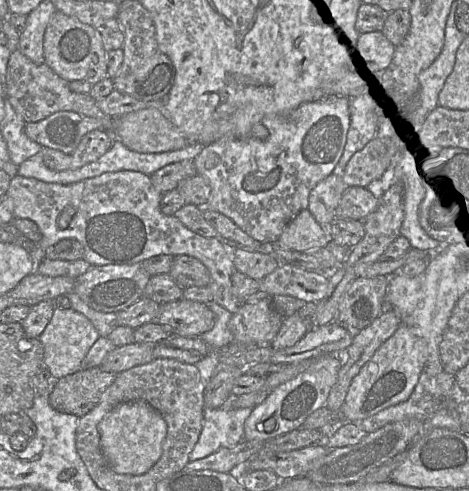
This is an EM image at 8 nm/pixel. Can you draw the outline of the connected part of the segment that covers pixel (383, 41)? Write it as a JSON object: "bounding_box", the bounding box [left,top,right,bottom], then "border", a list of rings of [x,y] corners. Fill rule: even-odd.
{"bounding_box":[358,30,396,69],"border":[[[362,30],[358,55],[368,69],[377,69],[392,65],[396,46],[393,45],[383,31]]]}

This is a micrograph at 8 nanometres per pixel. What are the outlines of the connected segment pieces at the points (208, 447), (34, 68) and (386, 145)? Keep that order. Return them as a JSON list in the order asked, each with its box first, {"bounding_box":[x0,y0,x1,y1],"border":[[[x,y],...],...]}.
[{"bounding_box":[189,395,252,461],"border":[[[233,395],[219,408],[205,407],[199,438],[189,461],[205,458],[221,448],[232,448],[244,437],[244,423],[252,408],[233,407]]]},{"bounding_box":[6,49,108,123],"border":[[[19,49],[10,54],[6,84],[11,106],[26,123],[41,121],[60,111],[73,111],[97,119],[108,117],[98,108],[96,101],[89,94],[73,92],[69,82],[59,77],[48,65],[35,64]]]},{"bounding_box":[342,136,394,198],"border":[[[389,136],[373,138],[347,163],[342,179],[349,187],[371,190],[378,198],[384,193],[379,180],[394,160],[394,143]]]}]

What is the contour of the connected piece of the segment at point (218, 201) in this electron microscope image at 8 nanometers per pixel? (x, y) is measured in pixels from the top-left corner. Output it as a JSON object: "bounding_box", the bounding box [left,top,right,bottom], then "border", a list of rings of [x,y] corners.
{"bounding_box":[193,96,350,244],"border":[[[328,96],[323,100],[304,103],[288,115],[266,116],[261,124],[268,130],[268,136],[265,139],[225,136],[210,145],[204,146],[200,154],[193,161],[197,174],[205,178],[211,187],[211,194],[207,205],[200,208],[207,208],[223,214],[259,243],[271,244],[278,241],[283,229],[294,216],[308,208],[308,198],[311,190],[334,171],[346,144],[350,124],[350,102],[342,96]]]}

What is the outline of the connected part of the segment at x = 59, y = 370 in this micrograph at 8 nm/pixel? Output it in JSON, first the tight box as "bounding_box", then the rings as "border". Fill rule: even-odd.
{"bounding_box":[39,307,100,379],"border":[[[71,307],[54,308],[53,316],[39,336],[44,349],[43,365],[48,368],[55,379],[73,374],[82,369],[82,363],[88,351],[100,337],[91,321]]]}

